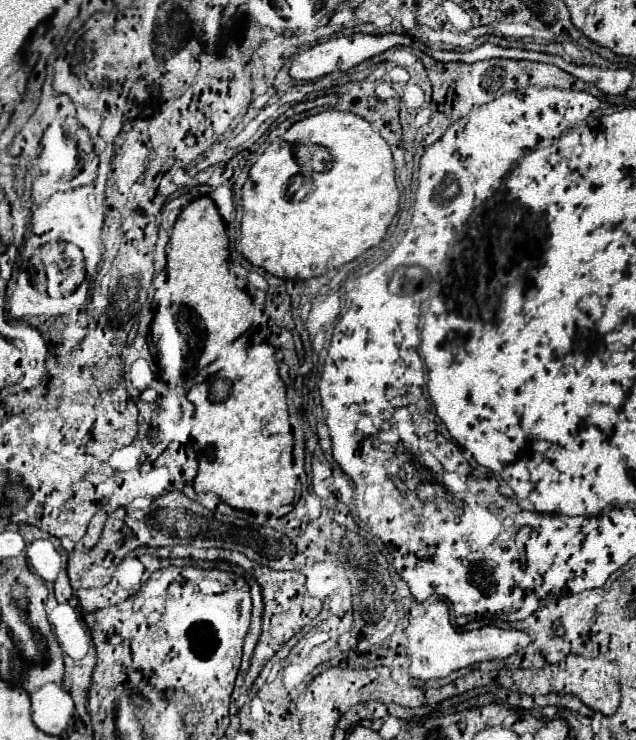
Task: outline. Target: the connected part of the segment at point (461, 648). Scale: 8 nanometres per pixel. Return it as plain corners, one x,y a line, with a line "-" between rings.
434,603
424,615
416,617
408,629
408,657
410,667
408,673
414,679
442,679
448,677
452,671
468,667
472,663
484,659
506,659
536,639
534,633
526,633
520,629
502,629
496,625
486,625
474,631
456,633
454,627
448,623
448,607
446,603

